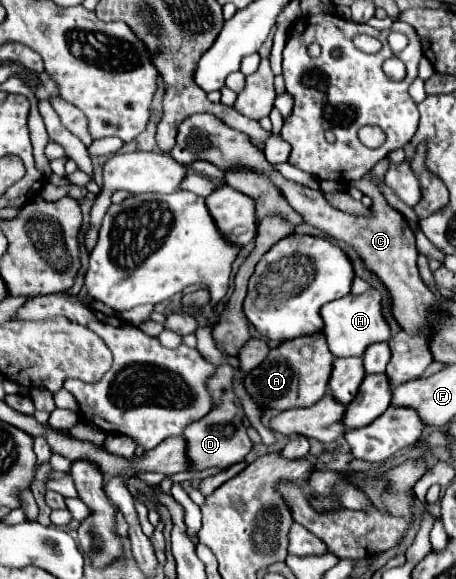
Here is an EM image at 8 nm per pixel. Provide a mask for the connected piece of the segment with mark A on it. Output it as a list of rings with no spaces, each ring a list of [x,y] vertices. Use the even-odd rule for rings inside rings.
[[[324,332],[286,340],[278,348],[270,350],[262,366],[248,372],[244,386],[258,406],[276,408],[276,410],[312,406],[326,394],[326,386],[332,372],[332,362],[334,362],[334,356],[326,344]]]

